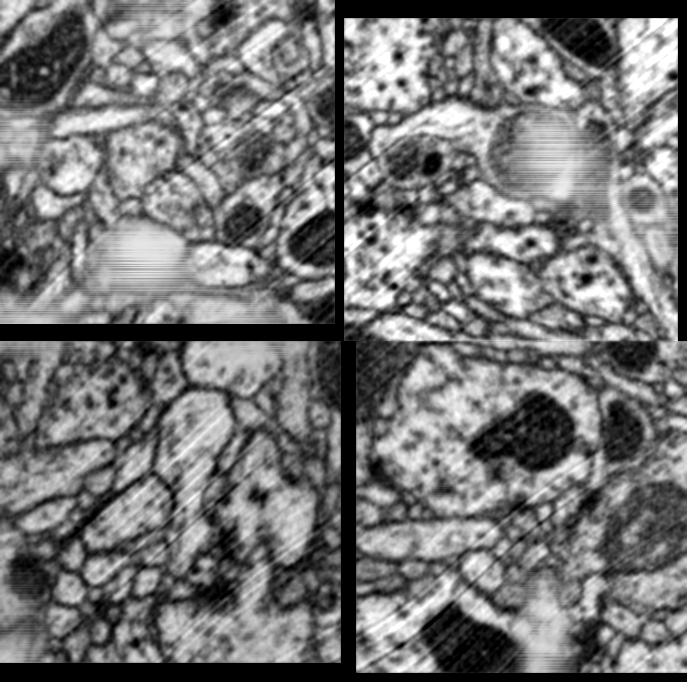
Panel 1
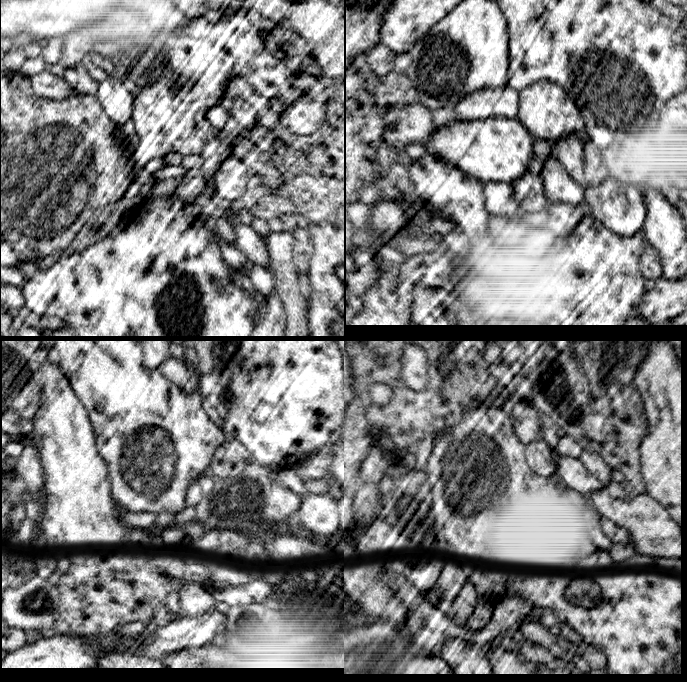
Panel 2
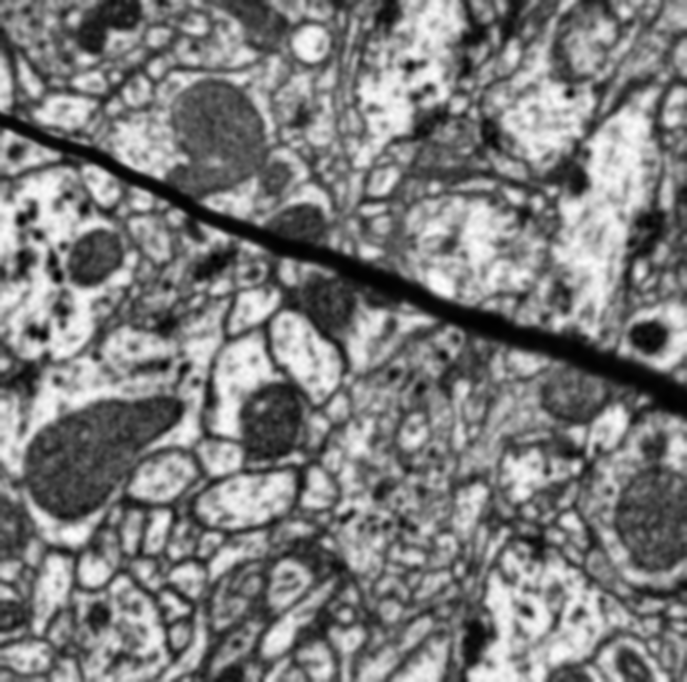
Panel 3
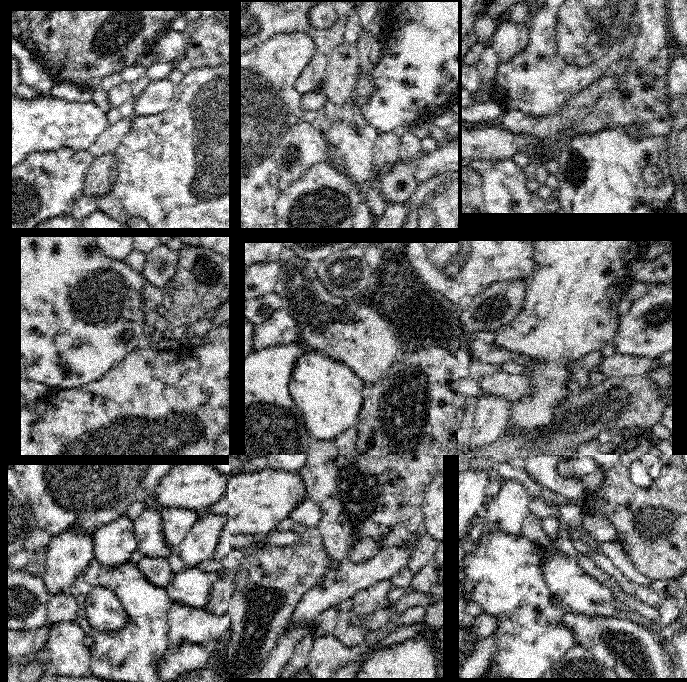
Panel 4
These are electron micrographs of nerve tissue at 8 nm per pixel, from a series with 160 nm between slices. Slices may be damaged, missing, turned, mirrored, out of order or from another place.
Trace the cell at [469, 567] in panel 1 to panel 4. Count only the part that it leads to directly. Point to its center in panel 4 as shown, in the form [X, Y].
[464, 493]

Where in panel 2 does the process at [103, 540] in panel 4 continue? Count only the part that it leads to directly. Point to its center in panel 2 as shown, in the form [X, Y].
[622, 209]

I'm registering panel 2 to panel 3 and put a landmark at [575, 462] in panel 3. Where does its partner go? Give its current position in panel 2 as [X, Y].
[133, 125]

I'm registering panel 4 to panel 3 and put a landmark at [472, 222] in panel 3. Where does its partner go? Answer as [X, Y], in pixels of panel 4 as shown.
[481, 195]

